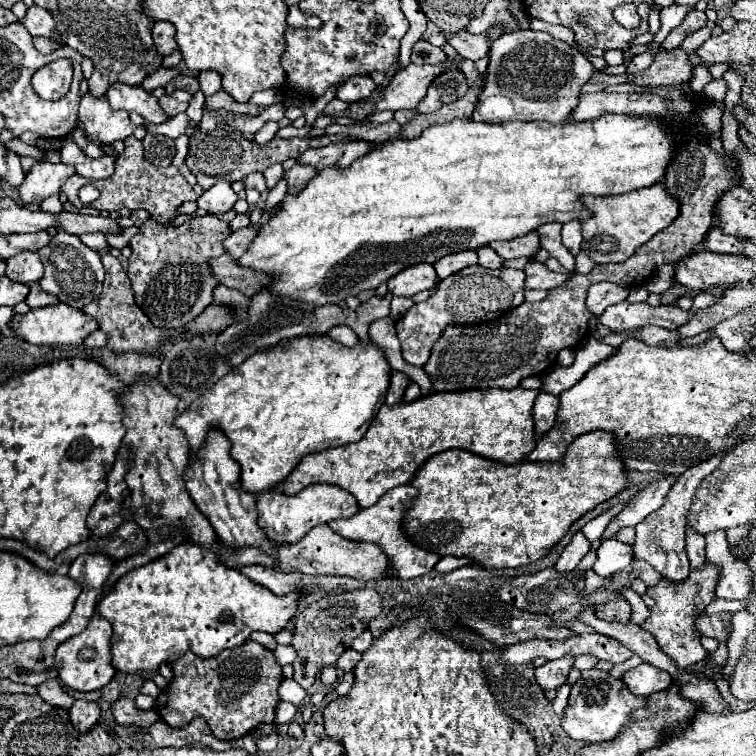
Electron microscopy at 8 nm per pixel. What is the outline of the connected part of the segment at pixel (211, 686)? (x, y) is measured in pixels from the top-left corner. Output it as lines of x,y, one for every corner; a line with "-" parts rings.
246,641
240,647
222,651
214,659
200,659
194,653
186,653
172,667
174,679
154,703
160,719
170,727
184,727
198,715
206,719
216,739
232,741
252,733
258,725
274,723
282,667
276,663
274,653
260,643

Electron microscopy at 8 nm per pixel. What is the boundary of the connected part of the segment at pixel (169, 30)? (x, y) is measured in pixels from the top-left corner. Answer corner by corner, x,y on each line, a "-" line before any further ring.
156,21
152,27
152,39
156,47
160,47
160,55
170,55
176,49
176,27
168,21

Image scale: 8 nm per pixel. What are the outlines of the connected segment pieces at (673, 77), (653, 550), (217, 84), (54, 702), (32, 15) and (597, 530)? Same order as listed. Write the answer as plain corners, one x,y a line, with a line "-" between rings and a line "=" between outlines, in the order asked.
696,31
678,49
672,51
658,51
654,55
654,61
648,69
640,73
626,73
624,79
646,85
646,87
660,87
660,85
676,85
684,83
692,75
692,63
690,63
690,53
696,53
696,49
702,45
702,41
708,37
706,33
=
728,451
720,453
720,455
714,455
712,459
704,461
704,463
698,463
694,467
690,467
688,471
684,471
676,483
672,485
672,489
668,491
666,499
664,499
664,505
656,511
652,511
642,523
636,525
636,543
634,543
634,555
638,559
644,559
646,563
650,563
666,581
670,583
682,583
688,579
690,575
690,563
688,563
688,557
686,557
686,549
684,549
684,543
686,543
686,537
684,537
684,515
688,513
688,507
692,505
692,495
696,493
696,487
698,483
708,475
712,473
718,465
720,465
720,459
726,455
=
202,71
198,75
198,83
200,83
200,89
204,91
206,97
210,97
222,89
222,81
220,81
218,71
=
58,679
54,681
48,681
48,683
42,683
38,687
38,695
52,707
62,707
62,709
70,709
72,703
74,703
74,697
70,697
64,687
60,685
=
38,5
30,7
26,19
22,19
20,23
28,29
28,33
32,37
48,37
48,39
56,41
58,45
62,45
60,33
56,31
56,21
54,21
54,17
46,9
42,9
=
616,505
614,506
614,509
610,509
606,513
603,513
602,515
589,521
582,529
586,538
590,542
599,539
612,517
616,516
616,513
620,513
620,511
622,511
622,507
624,507
624,505

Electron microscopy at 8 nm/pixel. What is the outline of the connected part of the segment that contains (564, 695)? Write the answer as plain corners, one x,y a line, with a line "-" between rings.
564,683
564,685
556,691
556,699
554,699
552,707
554,707
554,711
556,711
558,715
564,715
564,709
566,709
566,705
568,705
568,695
570,695
570,689
572,689
572,685

